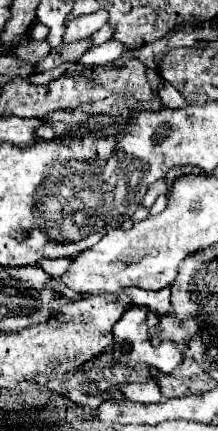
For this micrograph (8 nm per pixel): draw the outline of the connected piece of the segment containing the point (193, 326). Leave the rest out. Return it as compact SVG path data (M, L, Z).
M175 315L160 316L159 327L159 334L150 339L153 346L159 345L163 340L169 340L175 343L187 343L201 329L197 319L179 321Z

